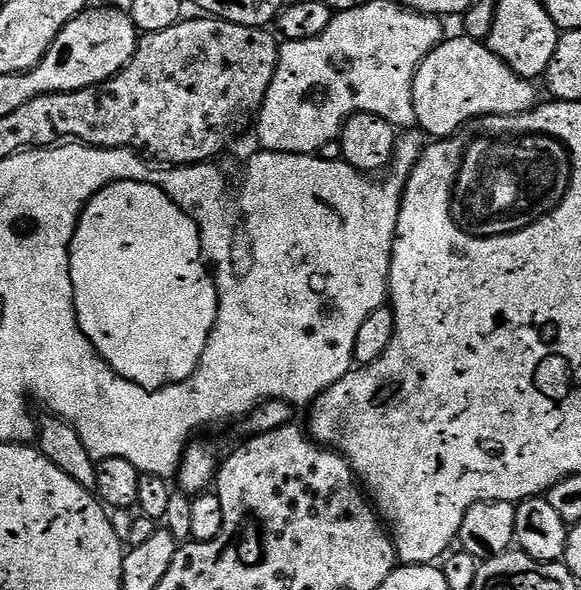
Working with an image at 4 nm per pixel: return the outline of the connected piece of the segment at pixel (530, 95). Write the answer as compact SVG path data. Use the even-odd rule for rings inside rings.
M465 33L459 34L459 39L443 38L428 57L418 66L414 78L414 104L416 105L417 126L425 131L427 136L435 140L448 139L459 134L458 131L469 119L489 117L491 115L519 115L531 111L539 102L540 96L533 82L522 79L511 67L504 65L496 53L487 47L481 39L470 39Z

